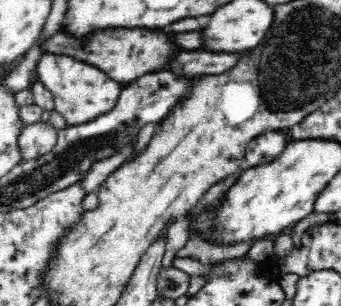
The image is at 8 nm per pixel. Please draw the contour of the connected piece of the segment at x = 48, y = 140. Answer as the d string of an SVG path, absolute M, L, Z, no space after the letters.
M35 122L23 126L18 133L16 148L19 163L37 159L49 153L57 143L59 132L49 122Z

